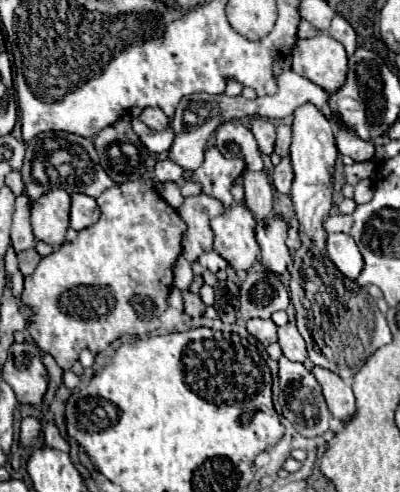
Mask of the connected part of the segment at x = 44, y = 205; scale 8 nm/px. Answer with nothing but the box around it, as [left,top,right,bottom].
[31,188,71,248]

